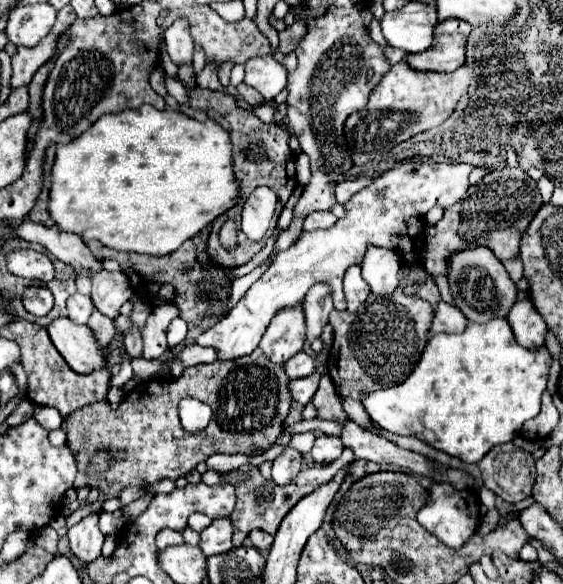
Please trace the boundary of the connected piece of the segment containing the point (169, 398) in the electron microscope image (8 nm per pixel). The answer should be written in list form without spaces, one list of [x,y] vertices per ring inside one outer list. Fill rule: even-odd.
[[[254,349],[246,357],[234,361],[216,361],[210,365],[188,367],[178,379],[160,377],[138,383],[116,411],[110,409],[108,401],[86,405],[66,419],[68,445],[78,455],[78,477],[74,489],[84,485],[98,487],[108,499],[118,497],[126,485],[146,487],[168,477],[176,481],[190,473],[196,463],[206,461],[212,453],[226,455],[250,455],[252,461],[258,457],[258,447],[270,447],[282,433],[284,419],[290,411],[292,397],[288,393],[288,377],[282,365],[270,363],[260,349]],[[186,397],[194,397],[212,407],[214,415],[210,425],[200,433],[188,433],[182,429],[178,404]],[[94,449],[122,449],[126,457],[114,461],[102,477],[90,477],[86,473],[86,461]]]

